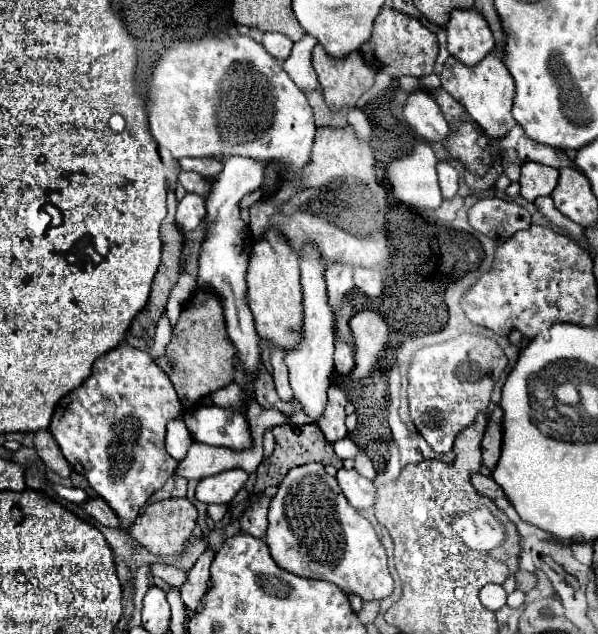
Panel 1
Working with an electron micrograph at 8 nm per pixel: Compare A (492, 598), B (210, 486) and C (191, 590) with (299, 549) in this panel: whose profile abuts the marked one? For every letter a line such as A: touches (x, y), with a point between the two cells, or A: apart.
A: apart
B: apart
C: apart

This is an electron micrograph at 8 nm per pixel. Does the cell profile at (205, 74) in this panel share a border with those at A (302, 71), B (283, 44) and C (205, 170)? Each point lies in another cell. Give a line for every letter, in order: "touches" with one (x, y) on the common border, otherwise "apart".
A: touches (291, 78)
B: touches (269, 52)
C: touches (203, 157)

